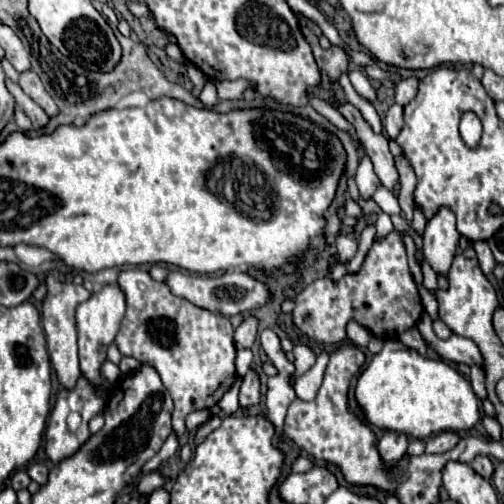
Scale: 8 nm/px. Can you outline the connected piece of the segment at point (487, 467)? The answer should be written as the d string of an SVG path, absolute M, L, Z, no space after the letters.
M476 456L474 462L472 462L472 468L486 480L490 480L492 472L494 472L494 464L492 464L492 458L490 456Z

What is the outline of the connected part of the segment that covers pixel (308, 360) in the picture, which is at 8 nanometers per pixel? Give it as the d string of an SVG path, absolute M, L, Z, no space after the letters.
M296 344L294 348L294 364L296 364L296 376L304 374L306 370L310 370L316 362L316 354L310 346L306 344Z

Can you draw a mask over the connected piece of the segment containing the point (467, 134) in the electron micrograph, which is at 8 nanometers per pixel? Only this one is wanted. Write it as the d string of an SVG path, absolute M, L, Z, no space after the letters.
M464 112L462 120L460 120L460 134L464 138L464 142L468 146L476 146L476 142L480 142L480 134L482 134L482 124L480 118L474 112Z

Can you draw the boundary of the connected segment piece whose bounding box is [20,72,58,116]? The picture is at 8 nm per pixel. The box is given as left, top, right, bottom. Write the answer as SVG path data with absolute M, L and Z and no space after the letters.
M24 72L20 74L20 88L38 104L44 108L44 112L48 116L58 116L58 106L56 102L52 100L52 96L44 90L40 78L36 72Z

